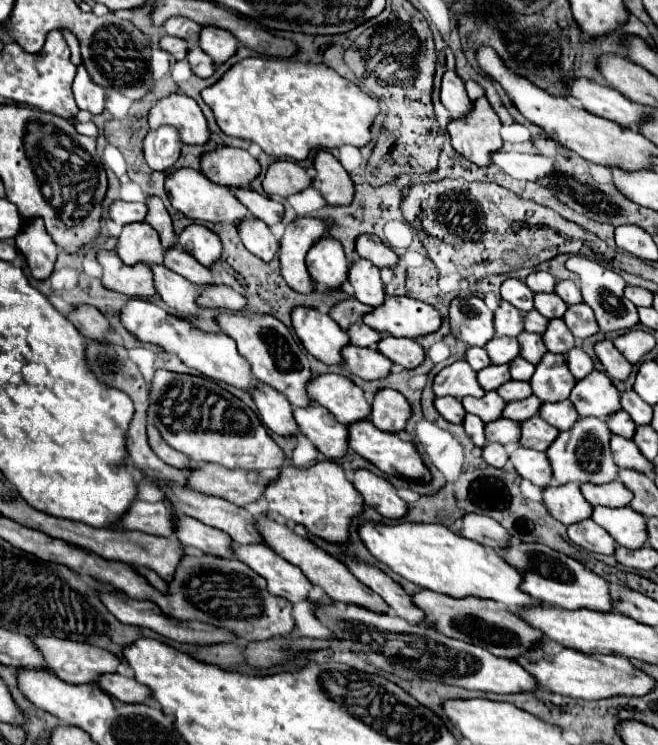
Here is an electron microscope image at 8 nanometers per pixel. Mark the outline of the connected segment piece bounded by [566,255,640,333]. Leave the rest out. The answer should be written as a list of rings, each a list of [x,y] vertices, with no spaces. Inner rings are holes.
[[[572,255],[568,261],[566,261],[566,269],[568,271],[574,271],[580,275],[580,283],[582,283],[582,297],[584,297],[584,303],[592,307],[596,319],[598,319],[598,325],[602,329],[602,333],[614,333],[614,331],[628,331],[628,329],[634,329],[640,319],[638,319],[638,311],[636,307],[624,297],[624,279],[612,271],[612,269],[606,269],[602,267],[600,263],[592,261],[592,259],[586,259],[586,257],[578,257],[578,255]]]

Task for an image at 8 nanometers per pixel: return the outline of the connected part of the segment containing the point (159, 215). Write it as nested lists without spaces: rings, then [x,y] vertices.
[[[150,197],[148,199],[148,223],[160,233],[160,241],[164,249],[172,249],[178,245],[176,237],[174,237],[174,229],[172,229],[172,221],[170,215],[166,211],[166,207],[162,205],[162,201],[158,197]]]

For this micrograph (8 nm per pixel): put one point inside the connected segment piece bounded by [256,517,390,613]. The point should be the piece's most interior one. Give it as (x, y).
(324, 571)

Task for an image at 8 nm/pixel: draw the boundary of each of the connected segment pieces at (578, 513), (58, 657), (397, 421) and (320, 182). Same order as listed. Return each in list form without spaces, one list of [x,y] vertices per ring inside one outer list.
[[[568,483],[564,487],[546,487],[542,493],[550,515],[564,525],[574,525],[592,517],[592,505],[580,493],[578,483]]]
[[[34,637],[36,647],[44,655],[54,675],[66,683],[98,683],[100,675],[116,673],[120,659],[100,647],[88,643],[72,643],[68,639]]]
[[[382,389],[374,395],[372,401],[372,423],[388,433],[400,433],[406,429],[406,423],[412,417],[412,407],[394,389]]]
[[[318,151],[314,159],[316,177],[312,187],[316,187],[330,205],[350,205],[354,199],[354,181],[340,161],[328,151]]]

